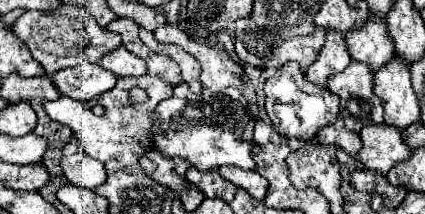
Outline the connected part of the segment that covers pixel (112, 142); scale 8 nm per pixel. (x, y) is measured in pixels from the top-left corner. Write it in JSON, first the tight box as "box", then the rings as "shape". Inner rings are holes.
{"box":[43,75,173,165],"shape":[[[143,75],[143,77],[121,77],[117,81],[117,85],[109,93],[99,95],[97,99],[91,99],[87,103],[81,103],[81,101],[77,101],[73,97],[61,95],[55,101],[45,101],[43,103],[43,109],[45,109],[45,113],[53,121],[59,121],[63,125],[69,125],[75,131],[75,135],[77,135],[77,139],[79,139],[79,143],[81,143],[81,147],[83,147],[83,151],[87,155],[95,157],[101,163],[105,163],[109,159],[117,159],[123,165],[135,165],[151,149],[151,147],[137,147],[137,133],[139,135],[140,133],[142,135],[149,133],[149,129],[151,129],[149,123],[152,122],[148,119],[148,116],[155,111],[155,107],[159,105],[159,101],[163,101],[167,97],[173,97],[173,85],[161,81],[159,77],[151,77],[151,75]],[[133,87],[143,87],[149,93],[147,103],[129,105],[129,91]],[[95,105],[101,105],[103,107],[103,111],[105,111],[103,113],[103,121],[101,121],[101,117],[97,117],[93,113],[93,107]]]}

